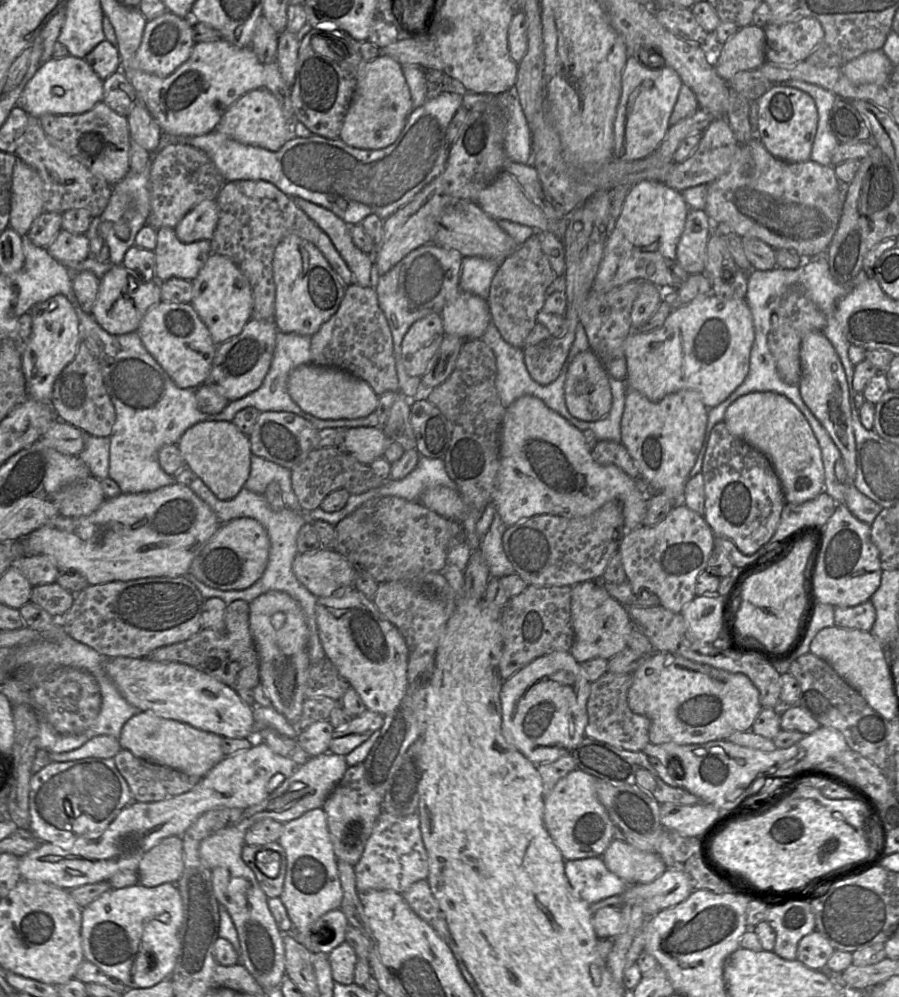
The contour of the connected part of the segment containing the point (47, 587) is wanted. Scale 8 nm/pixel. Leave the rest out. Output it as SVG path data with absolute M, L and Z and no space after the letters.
M57 583L36 585L32 588L30 602L41 607L56 620L72 606L74 594Z

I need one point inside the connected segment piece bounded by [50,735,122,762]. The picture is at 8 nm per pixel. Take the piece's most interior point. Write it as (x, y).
(103, 746)

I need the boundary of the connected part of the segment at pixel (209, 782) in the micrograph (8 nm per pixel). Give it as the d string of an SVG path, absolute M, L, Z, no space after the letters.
M264 742L247 750L224 757L189 791L156 802L132 801L109 824L98 839L88 840L78 837L72 845L61 846L55 843L41 842L29 853L20 857L19 870L24 880L45 882L72 890L81 885L108 881L119 871L137 871L139 863L146 852L162 839L181 836L186 829L204 812L217 807L241 808L243 810L262 802L282 782L298 768L289 758L273 752Z

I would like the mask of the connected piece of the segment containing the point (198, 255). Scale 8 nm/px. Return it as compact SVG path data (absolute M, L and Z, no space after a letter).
M170 227L157 229L154 251L156 280L159 282L172 277L193 281L212 253L209 240L182 243Z

